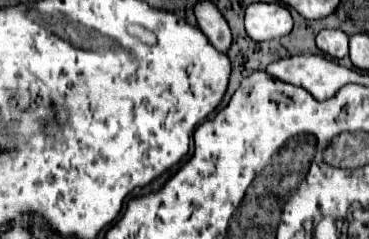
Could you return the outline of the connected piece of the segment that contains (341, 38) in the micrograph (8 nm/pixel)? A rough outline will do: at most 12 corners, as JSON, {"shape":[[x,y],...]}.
{"shape":[[323,29],[317,47],[333,59],[349,51],[349,37],[341,29]]}

